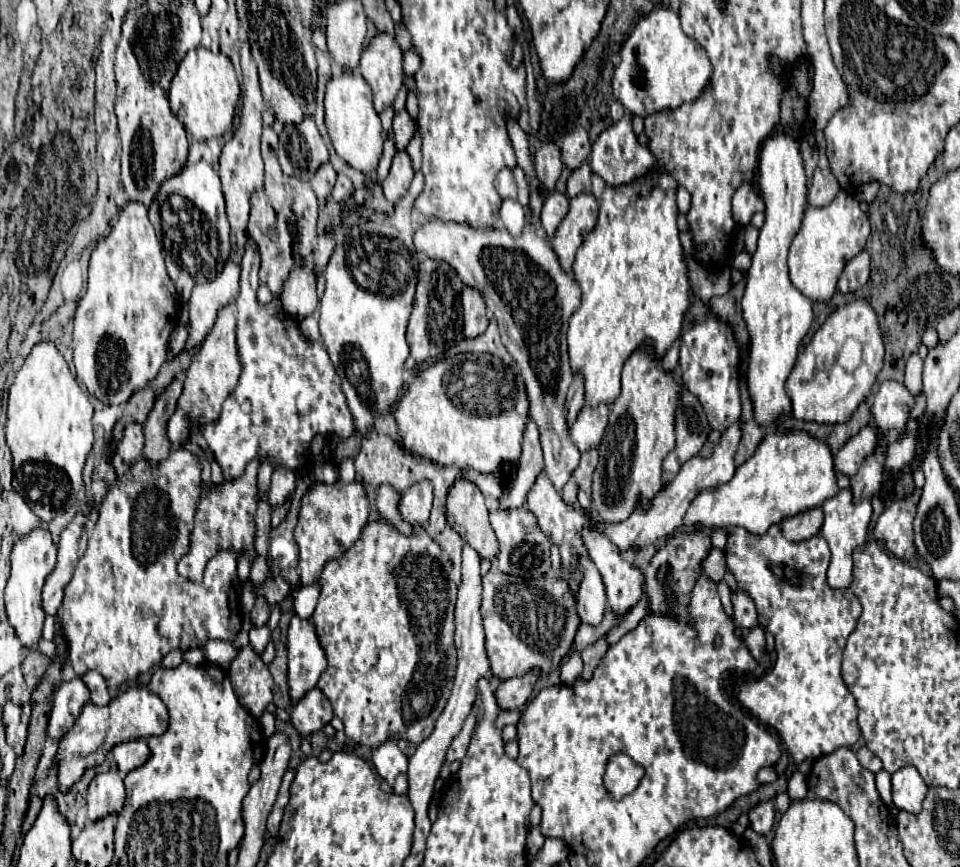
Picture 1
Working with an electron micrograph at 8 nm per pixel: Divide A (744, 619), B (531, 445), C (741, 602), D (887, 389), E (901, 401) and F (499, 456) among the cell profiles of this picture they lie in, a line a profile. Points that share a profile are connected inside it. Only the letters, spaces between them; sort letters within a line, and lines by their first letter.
A C
B
D E
F

